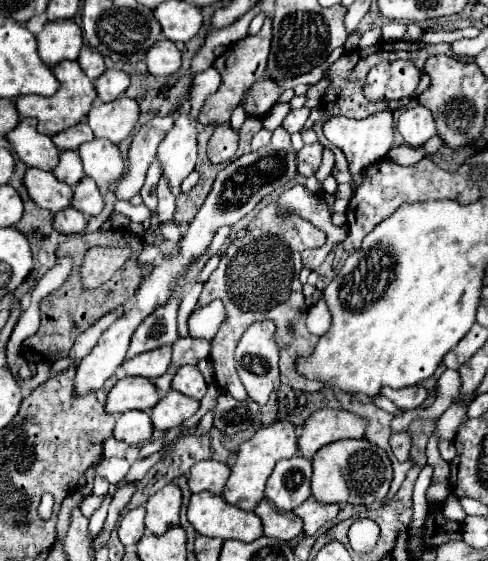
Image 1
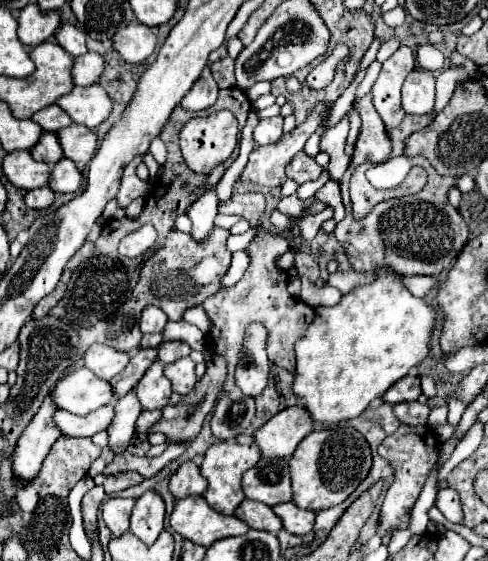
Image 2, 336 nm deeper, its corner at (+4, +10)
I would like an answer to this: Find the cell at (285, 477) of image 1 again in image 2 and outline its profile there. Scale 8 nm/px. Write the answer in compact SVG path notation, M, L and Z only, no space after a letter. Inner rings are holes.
M260 458L260 462L242 476L246 498L276 506L292 500L290 468L284 458Z

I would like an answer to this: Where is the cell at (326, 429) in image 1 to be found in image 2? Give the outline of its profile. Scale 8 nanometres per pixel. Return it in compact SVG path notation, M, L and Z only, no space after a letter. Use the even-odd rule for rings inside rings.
M290 406L272 416L254 432L254 442L266 458L290 458L302 438L314 430L314 422L302 406Z

